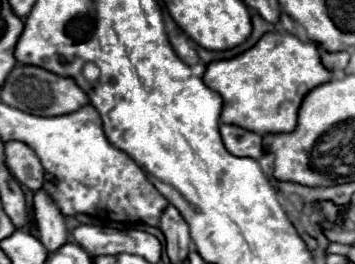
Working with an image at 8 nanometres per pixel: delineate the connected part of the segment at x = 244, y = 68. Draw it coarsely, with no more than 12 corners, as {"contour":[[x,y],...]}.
{"contour":[[266,32],[210,62],[220,120],[292,132],[304,96],[330,78],[318,46]]}

